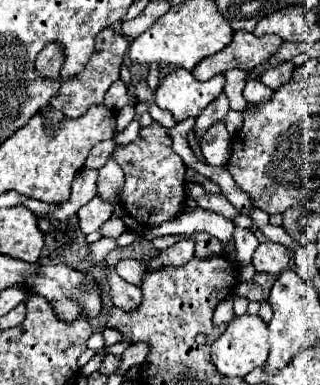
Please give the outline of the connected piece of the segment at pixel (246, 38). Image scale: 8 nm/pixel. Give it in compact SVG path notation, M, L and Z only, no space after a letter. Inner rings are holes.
M234 32L232 42L220 50L218 54L204 58L194 70L192 74L198 80L210 80L212 76L228 70L228 68L238 68L244 72L250 72L252 68L264 64L274 52L276 48L282 44L282 38L276 34L266 34L256 38L254 34L248 32Z

